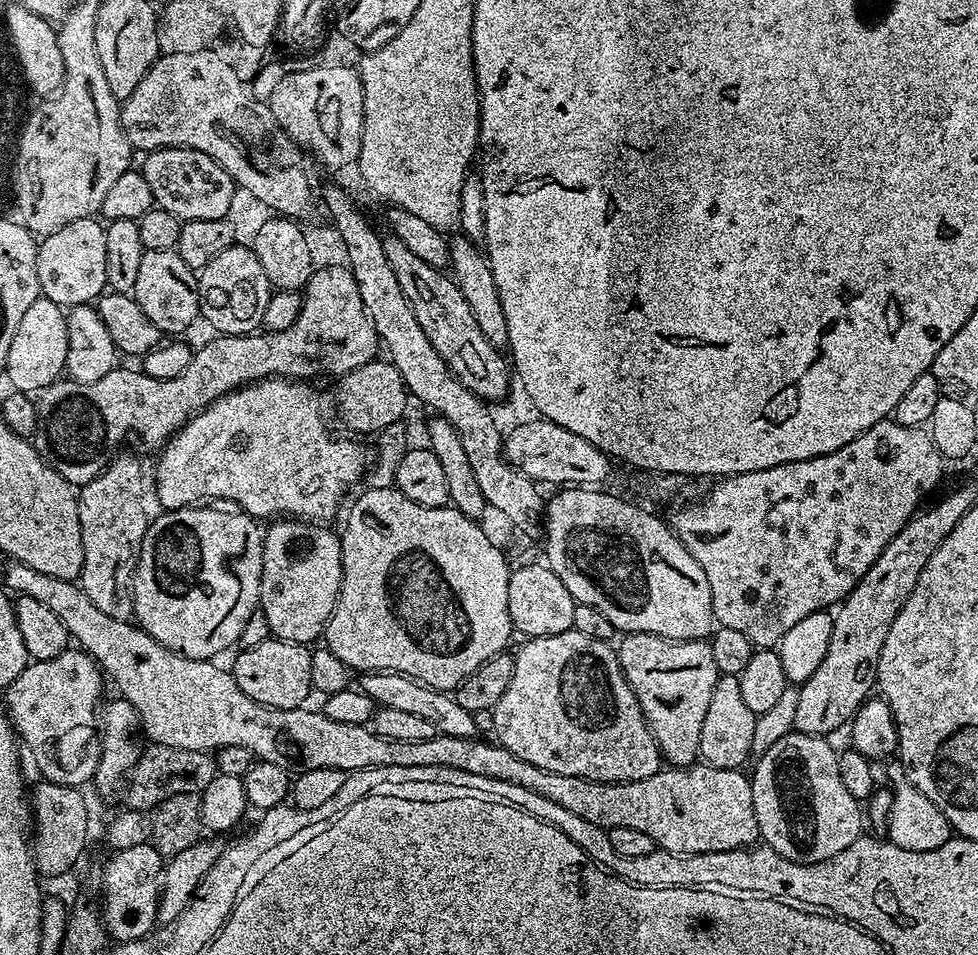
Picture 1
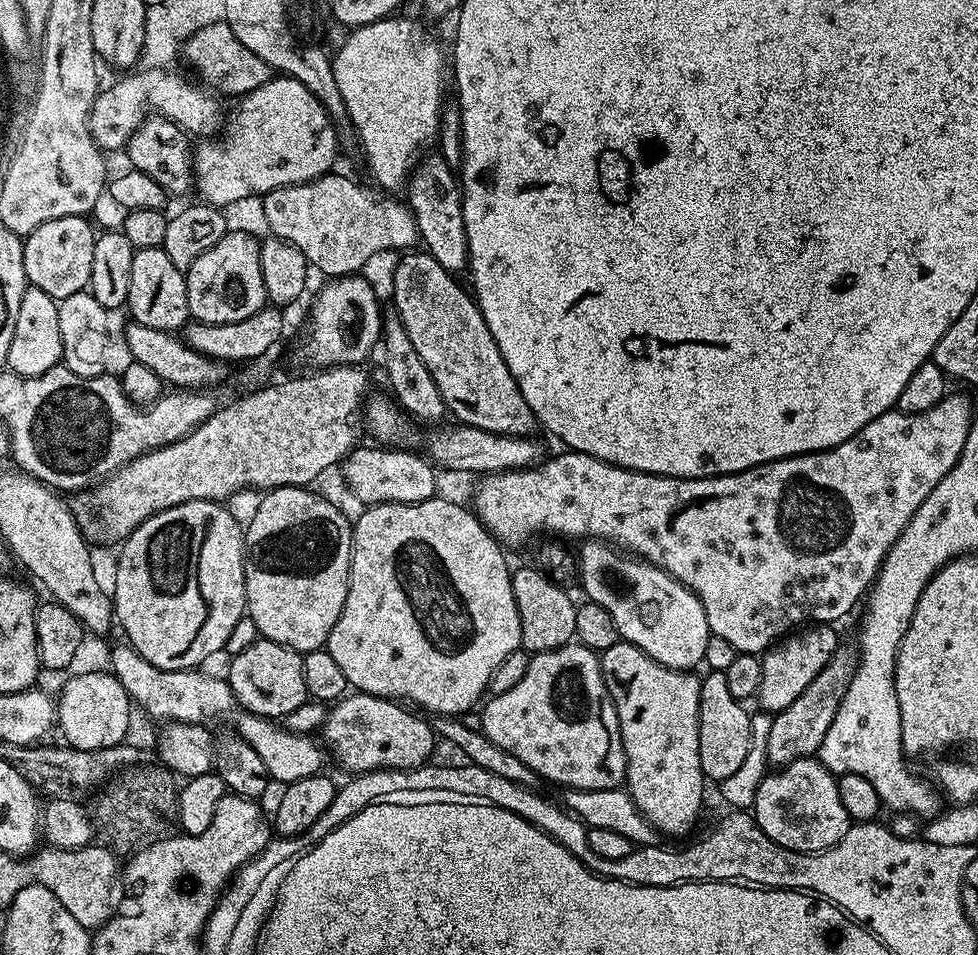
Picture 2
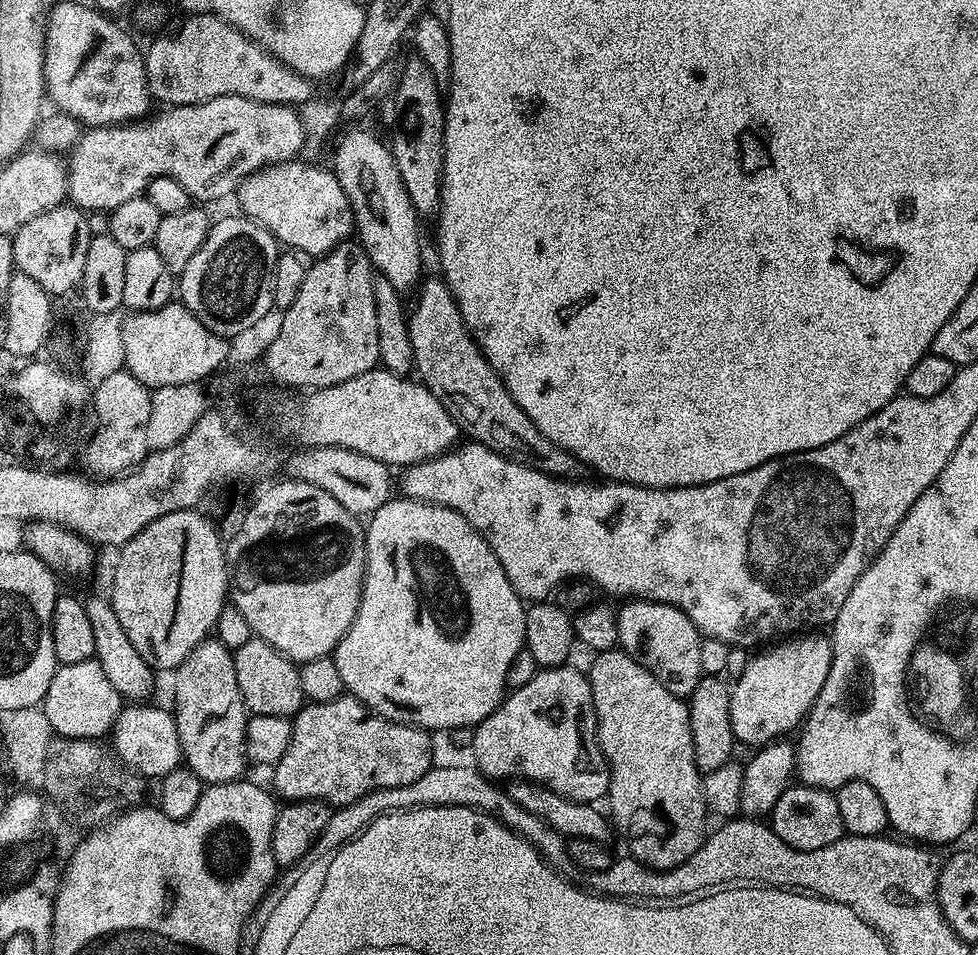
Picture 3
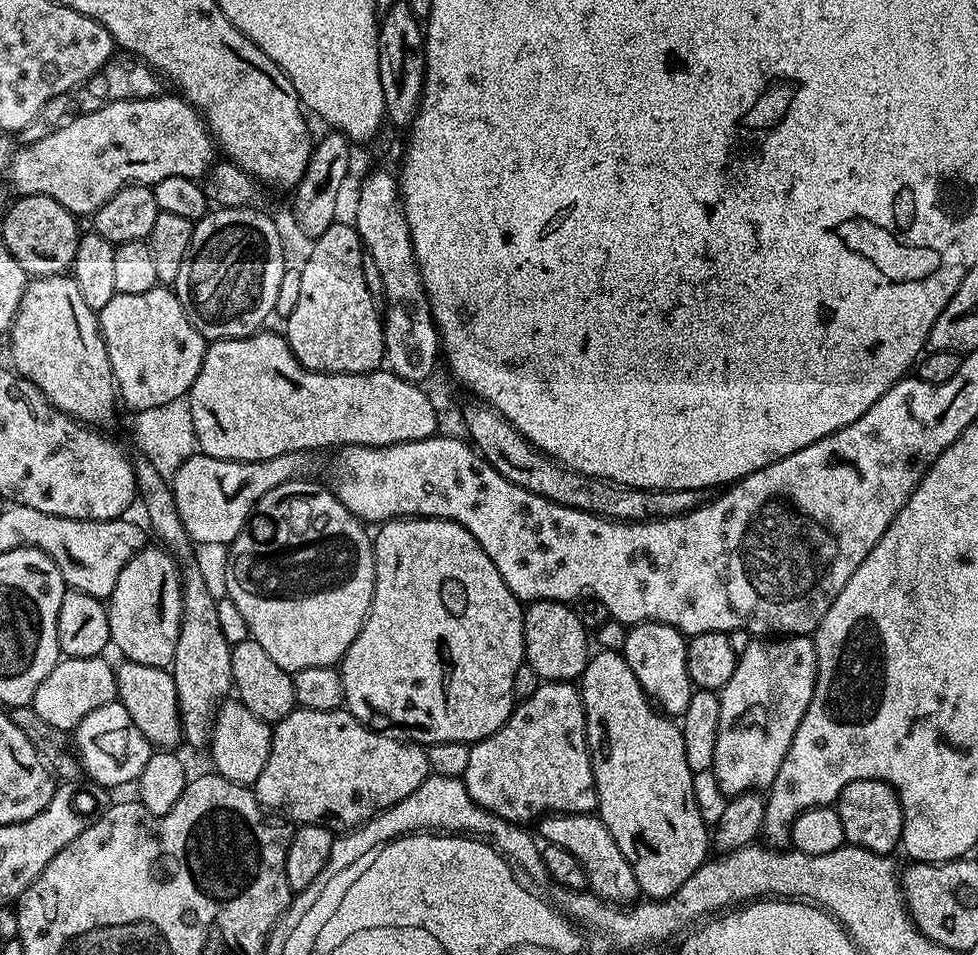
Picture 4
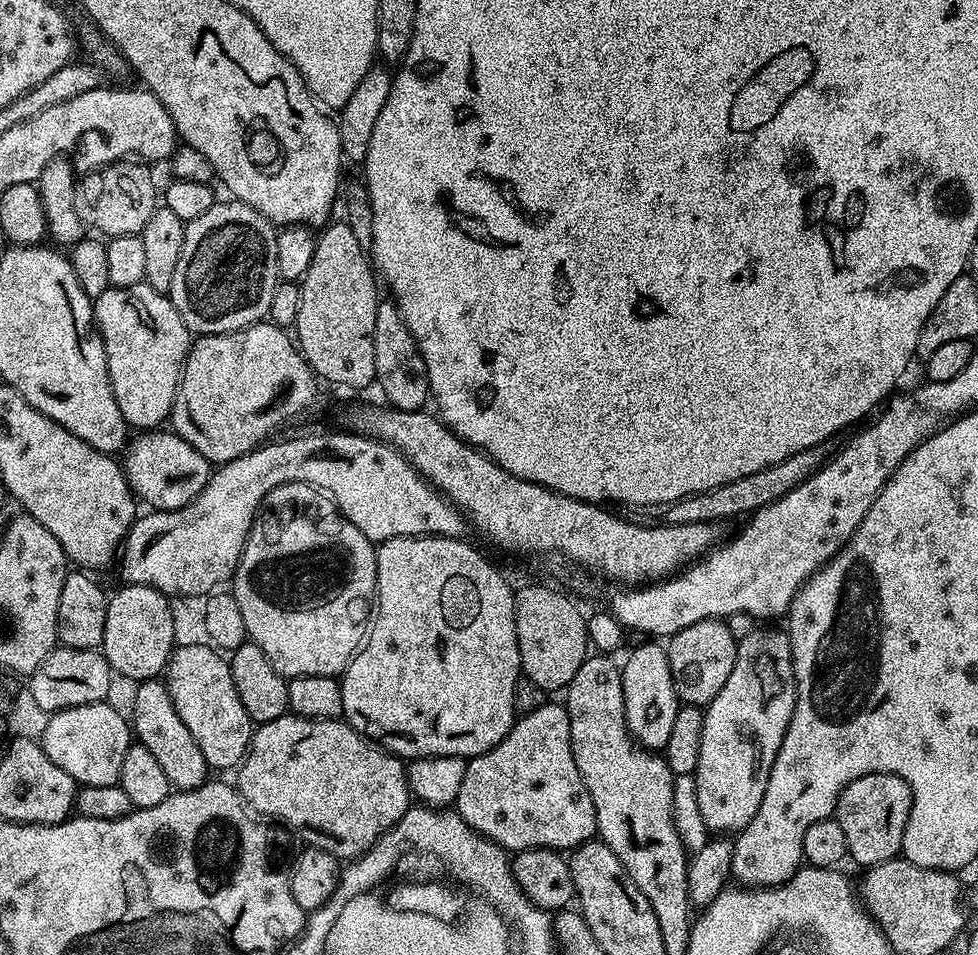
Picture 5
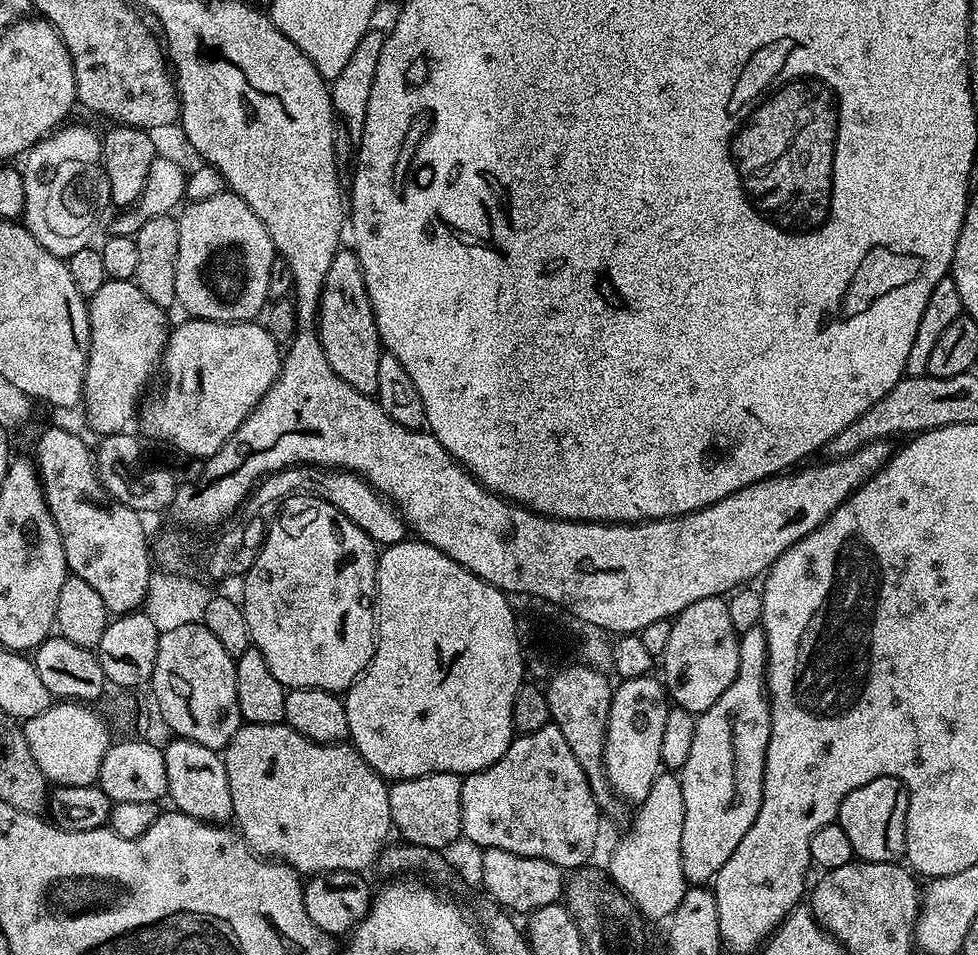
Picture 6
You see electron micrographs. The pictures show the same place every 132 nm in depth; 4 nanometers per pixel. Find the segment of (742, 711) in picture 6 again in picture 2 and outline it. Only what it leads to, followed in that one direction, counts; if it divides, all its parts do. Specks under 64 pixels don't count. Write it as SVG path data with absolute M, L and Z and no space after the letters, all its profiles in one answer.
M816 624L815 626L804 626L793 631L787 638L781 639L772 645L762 656L762 682L758 686L755 699L765 713L775 714L786 710L818 673L830 662L830 658L841 647L842 640L836 637L835 627L832 624Z

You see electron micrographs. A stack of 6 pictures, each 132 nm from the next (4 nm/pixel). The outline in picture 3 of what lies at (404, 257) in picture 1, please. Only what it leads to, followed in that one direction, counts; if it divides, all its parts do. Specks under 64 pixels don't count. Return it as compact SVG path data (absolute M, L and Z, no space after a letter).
M425 279L419 285L415 293L416 305L411 306L407 313L414 372L419 383L426 385L430 394L434 394L434 398L446 406L450 418L454 418L469 441L486 446L522 466L530 466L530 470L557 476L559 480L585 479L590 472L588 465L550 442L550 438L546 438L546 434L542 434L542 430L538 430L538 426L526 418L526 410L522 410L514 398L510 398L500 375L492 369L484 351L468 333L448 285L443 279L435 279Z

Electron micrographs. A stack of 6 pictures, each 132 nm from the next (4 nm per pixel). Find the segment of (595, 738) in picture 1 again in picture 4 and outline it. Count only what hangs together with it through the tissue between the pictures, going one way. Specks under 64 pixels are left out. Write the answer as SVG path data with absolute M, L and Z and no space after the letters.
M542 682L530 698L513 707L510 718L494 734L469 747L469 762L462 777L470 798L478 806L506 818L512 824L527 825L527 820L539 821L541 816L569 812L596 812L596 787L592 763L586 742L586 718L575 683Z

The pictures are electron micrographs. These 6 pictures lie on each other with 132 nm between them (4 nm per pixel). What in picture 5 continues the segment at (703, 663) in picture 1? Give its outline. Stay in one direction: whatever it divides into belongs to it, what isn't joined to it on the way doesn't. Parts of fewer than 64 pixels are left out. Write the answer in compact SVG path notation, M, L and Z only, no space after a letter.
M592 654L582 662L578 672L566 687L566 707L568 709L568 717L570 718L570 750L574 754L574 766L578 766L578 774L582 774L582 782L586 782L586 790L590 790L590 802L594 802L594 814L596 815L596 831L599 839L603 840L606 846L610 846L610 850L614 850L614 855L618 858L618 862L622 862L622 866L626 870L626 874L630 874L630 878L634 878L634 886L638 886L638 890L642 890L642 894L646 894L646 902L650 902L650 906L654 906L654 918L663 921L668 915L676 916L679 912L689 911L688 902L688 862L689 853L684 847L684 839L680 837L680 832L676 829L674 822L674 814L672 807L674 806L674 777L670 766L664 760L663 755L657 754L655 751L640 747L633 740L630 730L626 726L626 718L624 717L624 699L622 698L622 674L620 673L621 665L616 664L611 655L608 654Z

